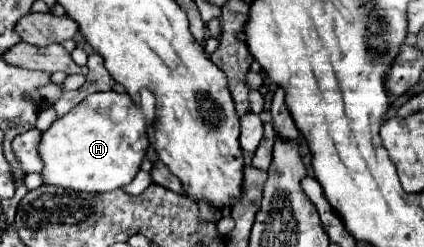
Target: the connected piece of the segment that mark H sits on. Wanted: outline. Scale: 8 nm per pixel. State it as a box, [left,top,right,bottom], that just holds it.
[39,89,155,193]

